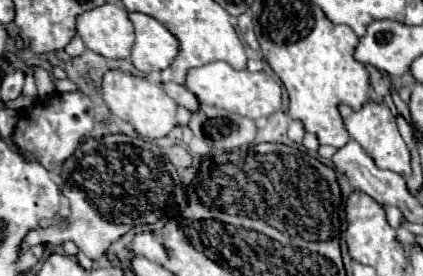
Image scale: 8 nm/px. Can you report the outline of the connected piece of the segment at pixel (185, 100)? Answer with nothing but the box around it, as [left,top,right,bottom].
[162,83,198,111]

